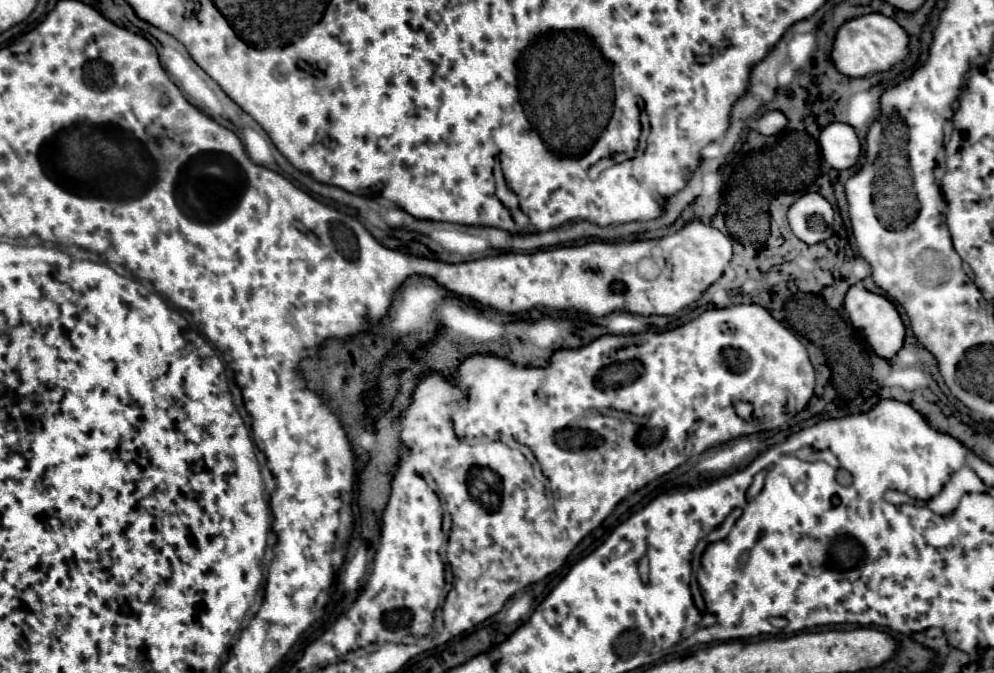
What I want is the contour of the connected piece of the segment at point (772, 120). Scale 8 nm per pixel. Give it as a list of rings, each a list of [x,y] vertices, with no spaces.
[[[768,111],[756,121],[756,129],[762,135],[776,135],[778,131],[782,131],[786,127],[786,123],[788,121],[782,111]]]

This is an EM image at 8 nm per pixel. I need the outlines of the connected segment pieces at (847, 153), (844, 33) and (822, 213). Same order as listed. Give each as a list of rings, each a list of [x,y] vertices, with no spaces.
[[[830,123],[820,133],[824,161],[834,169],[850,169],[860,157],[860,141],[846,123]]]
[[[882,13],[860,15],[848,19],[834,37],[830,59],[834,67],[848,77],[864,77],[876,71],[888,71],[896,61],[902,61],[908,55],[908,35],[906,31],[890,17]]]
[[[806,193],[788,209],[788,221],[794,235],[812,245],[832,235],[834,211],[832,205],[818,193]]]

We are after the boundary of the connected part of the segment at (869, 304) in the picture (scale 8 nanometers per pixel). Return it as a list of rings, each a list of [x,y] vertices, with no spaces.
[[[856,283],[848,289],[844,307],[848,311],[848,317],[856,329],[860,329],[868,341],[868,345],[874,349],[874,353],[882,359],[892,359],[904,343],[904,323],[896,311],[896,307],[882,295],[870,293],[864,289],[862,283]]]

